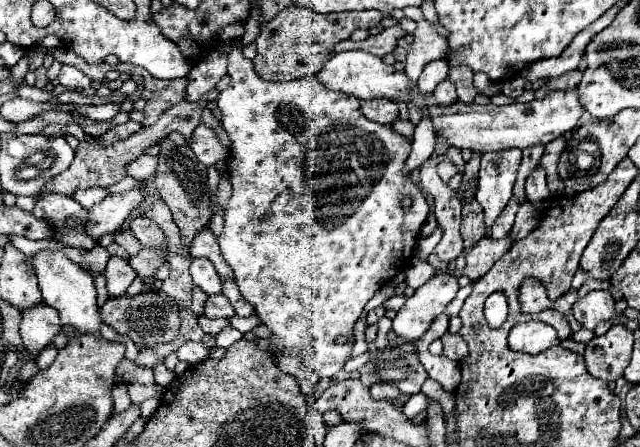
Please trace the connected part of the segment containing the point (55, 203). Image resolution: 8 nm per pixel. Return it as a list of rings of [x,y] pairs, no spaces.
[[[38,195],[34,217],[46,221],[52,229],[52,239],[66,245],[90,251],[98,245],[86,231],[90,213],[72,197],[66,195]]]

